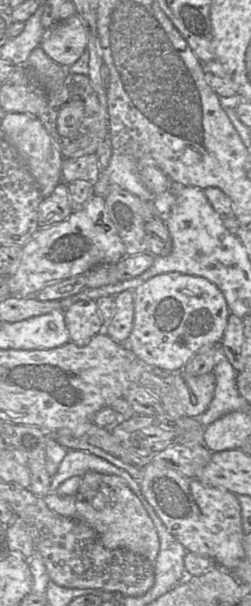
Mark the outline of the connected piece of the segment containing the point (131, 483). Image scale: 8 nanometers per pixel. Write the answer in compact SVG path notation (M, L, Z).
M68 450L57 472L51 478L50 493L56 492L65 480L73 476L82 477L88 471L119 476L137 497L144 497L139 482L127 471L94 454L79 450Z

